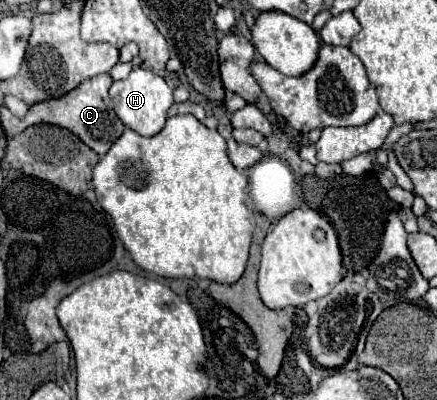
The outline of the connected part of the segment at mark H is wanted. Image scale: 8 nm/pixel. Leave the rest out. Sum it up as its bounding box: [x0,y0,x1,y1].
[109,67,173,137]

